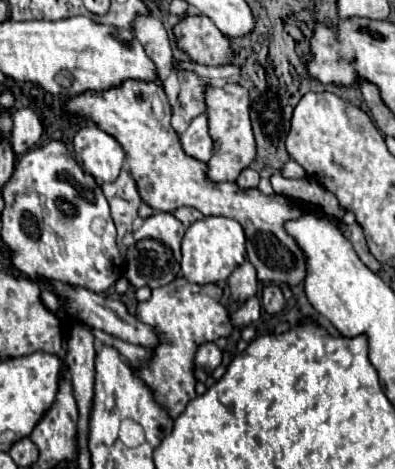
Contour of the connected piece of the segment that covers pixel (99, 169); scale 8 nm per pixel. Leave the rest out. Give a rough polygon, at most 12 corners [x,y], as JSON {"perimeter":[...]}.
{"perimeter":[[97,124],[73,140],[85,172],[113,182],[125,162],[121,144]]}

